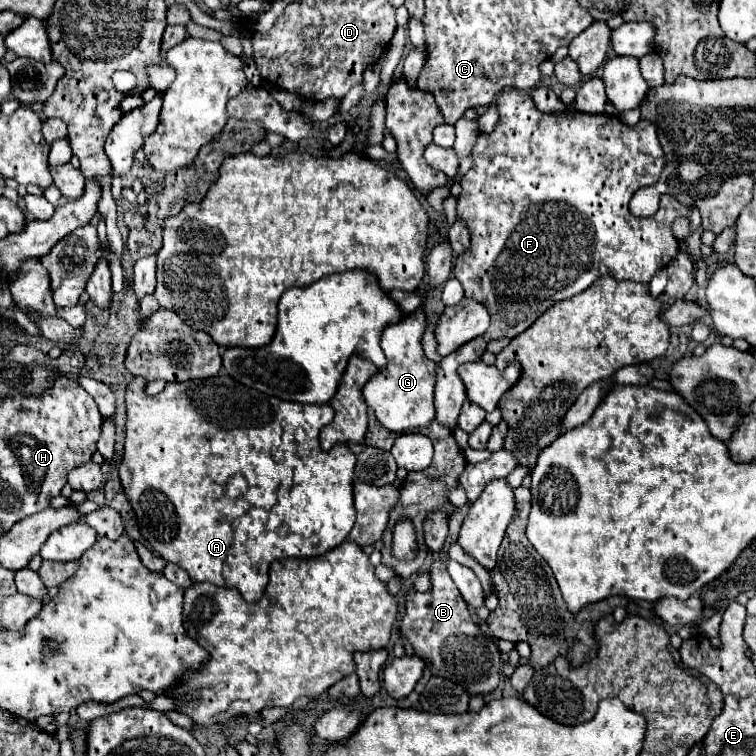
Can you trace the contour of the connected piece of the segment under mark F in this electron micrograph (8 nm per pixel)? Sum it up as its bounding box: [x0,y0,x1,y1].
[435,89,689,429]

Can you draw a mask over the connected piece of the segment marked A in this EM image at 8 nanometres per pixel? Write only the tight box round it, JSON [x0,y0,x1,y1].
[119,373,355,601]

